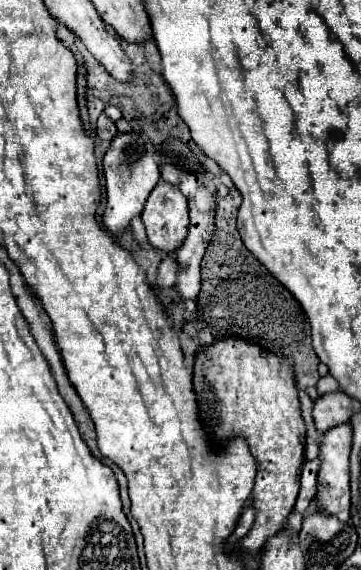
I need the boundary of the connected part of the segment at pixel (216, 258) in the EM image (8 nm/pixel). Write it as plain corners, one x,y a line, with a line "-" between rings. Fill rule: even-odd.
232,188
228,192
228,196
218,202
218,208
214,214
214,234
212,234
212,240
202,258
202,290
196,300
196,306
198,306
196,318
200,322
200,330
214,338
238,338
238,340
252,342
266,352
282,354
292,364
296,384
300,388
316,386
316,382
320,378
316,366
320,360
310,344
310,324
308,324
300,304
294,300
294,296
244,248
244,244
238,236
238,230
236,230
236,212
240,208
240,202
242,202
240,192
236,188

